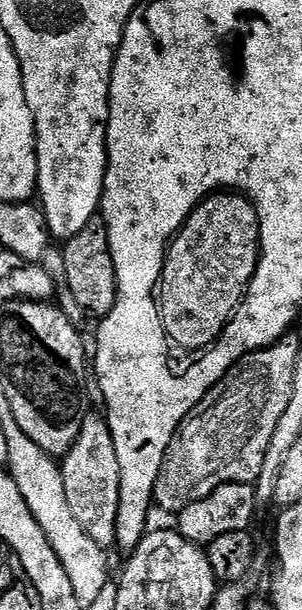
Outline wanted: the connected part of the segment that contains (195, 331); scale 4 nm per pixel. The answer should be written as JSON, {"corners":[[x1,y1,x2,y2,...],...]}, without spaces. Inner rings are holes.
{"corners":[[218,196,218,200,210,200,210,204,202,204,202,208,194,214,194,220,186,216,186,232,182,232,182,240,175,244,175,253,170,252,170,264,166,264,166,296,162,296,162,311,166,319,169,341,186,350,196,350,195,352,211,347,215,340,221,335,226,324,246,296,250,288,251,279,258,268,258,258,261,255,261,236,259,234,259,221,262,208,256,208,258,204,247,204,246,200,234,200,234,196]]}

